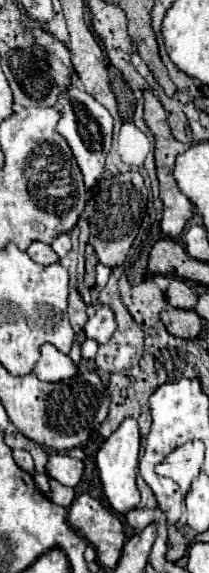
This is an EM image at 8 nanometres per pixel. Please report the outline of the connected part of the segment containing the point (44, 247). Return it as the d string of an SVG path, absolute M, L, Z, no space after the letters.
M31 243L31 247L27 249L27 253L39 265L51 265L51 263L59 261L59 257L55 255L55 251L51 251L51 247L47 243Z

